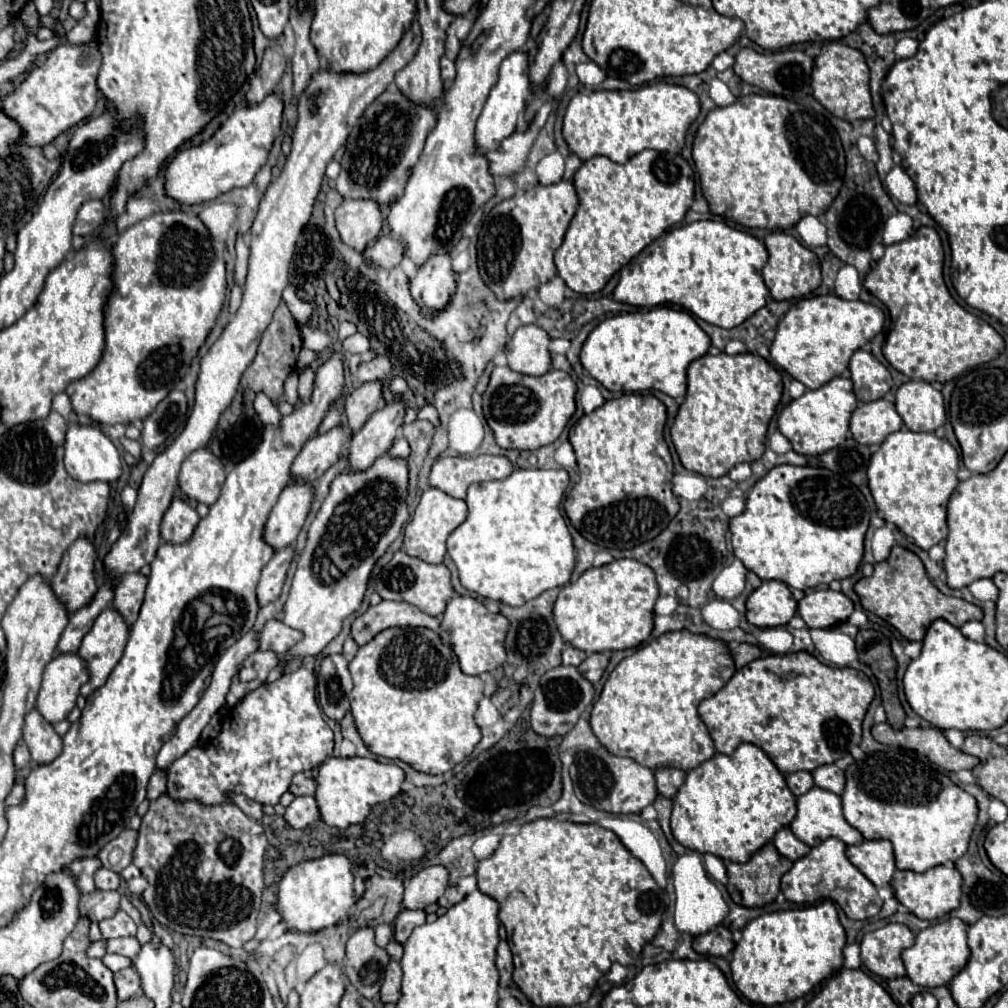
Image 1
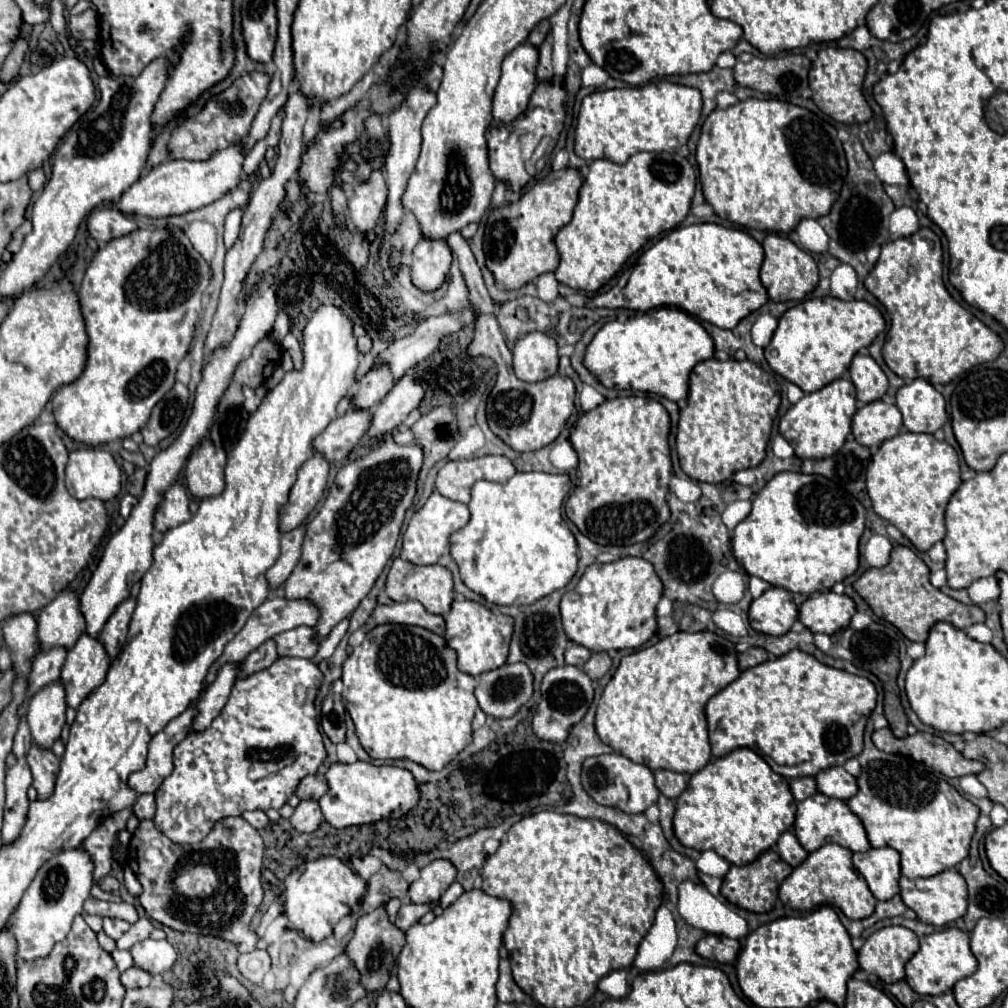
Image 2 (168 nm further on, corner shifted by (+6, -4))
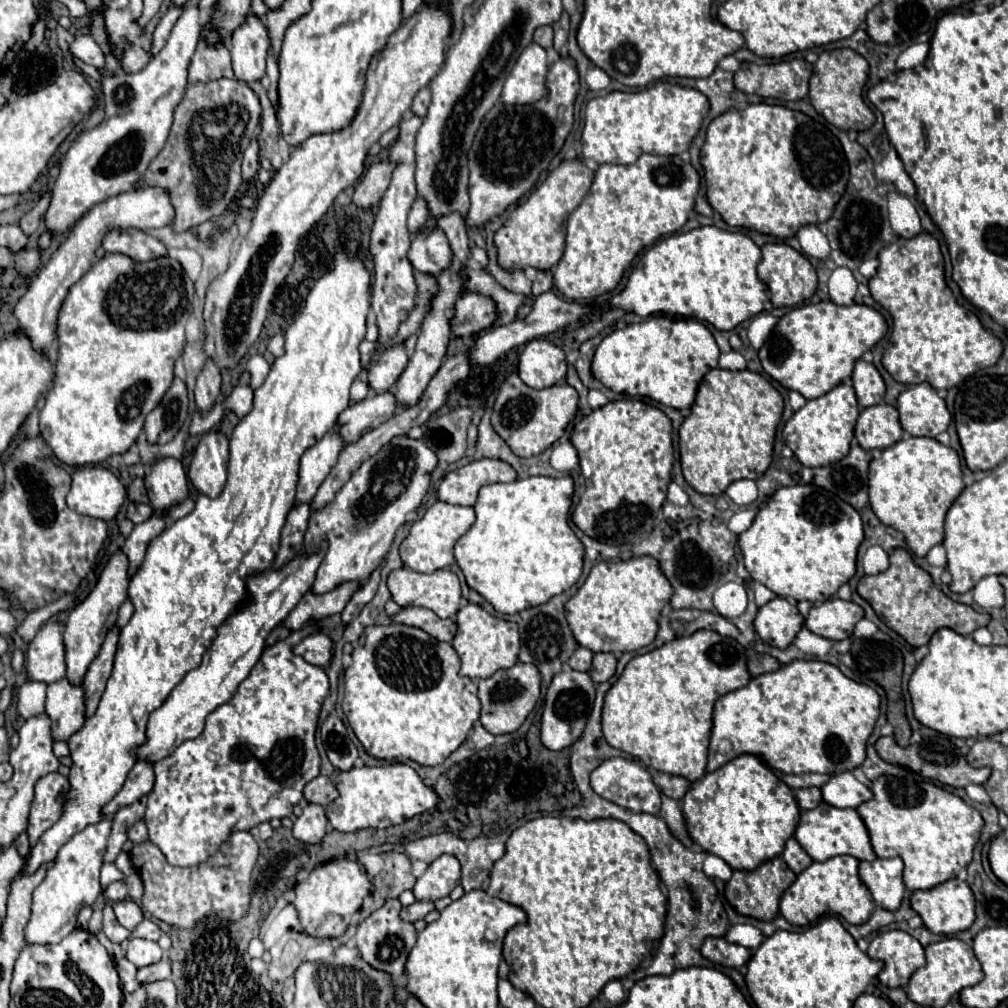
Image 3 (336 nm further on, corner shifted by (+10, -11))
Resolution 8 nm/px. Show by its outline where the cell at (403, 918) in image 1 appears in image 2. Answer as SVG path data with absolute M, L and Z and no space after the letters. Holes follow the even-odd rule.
M404 902L402 906L400 906L400 912L398 912L398 916L396 916L396 928L400 928L400 930L408 930L410 926L414 926L414 924L418 924L418 920L426 914L426 912L430 912L430 906L428 904L412 904L412 902Z

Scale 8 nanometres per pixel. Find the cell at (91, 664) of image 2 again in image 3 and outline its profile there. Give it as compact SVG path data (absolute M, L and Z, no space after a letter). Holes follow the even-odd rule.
M68 679L48 685L46 715L52 721L52 739L68 741L84 725L84 689L74 687Z

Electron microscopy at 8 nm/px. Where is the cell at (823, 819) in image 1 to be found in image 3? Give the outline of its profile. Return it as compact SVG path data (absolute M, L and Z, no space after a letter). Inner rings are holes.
M822 801L816 809L802 811L794 837L798 839L798 843L806 849L806 853L814 861L826 861L836 855L852 855L858 861L876 859L876 853L874 853L870 837L868 837L868 829L856 809L838 809L838 807L832 807Z

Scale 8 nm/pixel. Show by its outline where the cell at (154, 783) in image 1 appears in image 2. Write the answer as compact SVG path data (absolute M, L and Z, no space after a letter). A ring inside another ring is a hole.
M140 794L132 810L134 810L134 814L138 816L138 820L154 818L154 812L156 812L156 800L154 800L154 794Z

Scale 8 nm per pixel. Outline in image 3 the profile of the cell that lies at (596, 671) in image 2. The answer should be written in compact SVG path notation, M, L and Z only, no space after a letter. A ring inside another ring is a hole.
M594 653L594 663L592 669L588 671L594 683L608 681L616 673L616 655L614 653Z

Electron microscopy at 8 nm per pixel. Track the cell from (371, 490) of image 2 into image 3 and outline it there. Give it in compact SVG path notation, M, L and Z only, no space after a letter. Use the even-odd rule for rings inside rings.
M406 435L394 437L388 445L384 445L380 449L380 453L376 453L374 457L364 461L354 471L350 481L336 493L332 503L328 503L324 509L310 515L308 529L306 529L306 535L304 535L306 553L316 553L322 539L330 541L328 551L326 551L322 563L316 571L316 581L312 585L314 593L332 591L336 585L350 581L350 579L364 583L370 577L370 573L380 565L380 561L388 553L396 531L404 525L406 513L416 511L420 507L424 495L428 493L430 475L432 475L434 467L436 467L436 453L432 453L432 449L428 449L428 445L424 445L422 439L410 439Z

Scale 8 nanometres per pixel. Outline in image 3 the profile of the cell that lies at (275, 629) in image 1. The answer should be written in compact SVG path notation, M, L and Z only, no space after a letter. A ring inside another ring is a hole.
M324 633L308 635L300 641L300 645L294 647L294 653L304 657L308 663L318 667L328 667L332 659L332 639Z

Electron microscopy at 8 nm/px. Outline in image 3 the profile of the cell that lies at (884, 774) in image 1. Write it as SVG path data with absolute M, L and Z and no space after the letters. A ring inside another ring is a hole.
M878 777L872 781L874 799L858 807L872 847L880 859L900 857L904 861L904 881L910 891L932 889L958 875L972 861L974 845L980 839L984 819L958 795L936 787L932 781Z

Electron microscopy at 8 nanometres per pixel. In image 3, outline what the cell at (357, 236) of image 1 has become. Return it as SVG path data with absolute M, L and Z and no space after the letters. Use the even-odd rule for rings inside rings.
M388 159L370 165L368 171L364 173L362 181L356 185L354 203L362 209L368 209L370 205L378 203L388 189L388 183L392 179L392 169L394 169L394 165Z

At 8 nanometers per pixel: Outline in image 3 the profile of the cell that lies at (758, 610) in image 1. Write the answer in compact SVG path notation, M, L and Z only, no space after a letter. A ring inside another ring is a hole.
M774 597L770 603L760 607L754 621L756 633L766 643L778 649L786 649L794 641L802 625L804 625L804 617L798 613L796 605L792 605L784 597Z

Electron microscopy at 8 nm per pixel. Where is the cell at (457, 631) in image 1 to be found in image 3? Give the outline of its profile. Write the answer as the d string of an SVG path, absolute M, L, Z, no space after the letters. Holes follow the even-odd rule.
M466 603L460 607L456 615L456 623L458 623L458 633L452 645L462 659L460 675L466 675L470 679L486 679L494 675L498 669L506 669L518 663L520 635L518 635L516 623L496 619L494 615L486 613L480 605L474 605L474 603Z

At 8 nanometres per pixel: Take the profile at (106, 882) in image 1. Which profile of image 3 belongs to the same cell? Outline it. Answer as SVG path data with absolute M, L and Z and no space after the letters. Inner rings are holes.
M122 879L122 881L114 881L114 883L110 883L108 889L104 891L104 897L106 897L108 901L112 901L112 903L126 899L126 897L128 897L128 885L126 885L126 881Z

